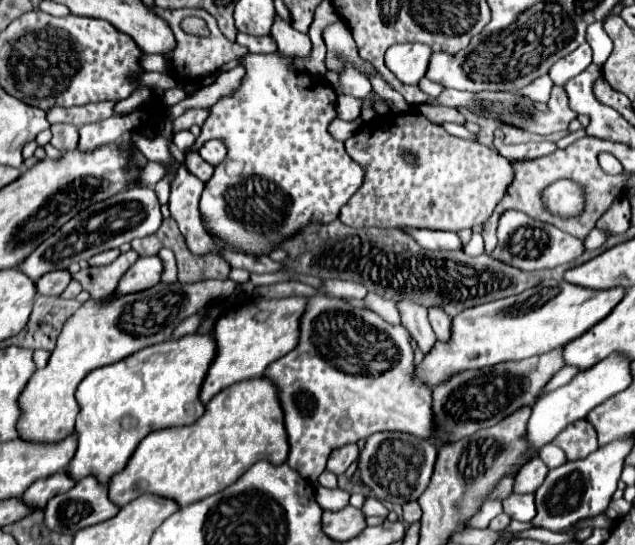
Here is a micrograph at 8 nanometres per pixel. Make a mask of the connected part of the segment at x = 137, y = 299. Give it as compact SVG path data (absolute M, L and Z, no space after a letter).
M198 281L198 283L158 283L150 289L114 295L104 299L86 301L62 327L58 335L56 349L52 351L48 365L36 371L26 385L20 403L22 419L18 421L18 433L26 441L60 441L74 431L76 415L80 405L76 401L76 387L80 381L94 369L118 363L134 351L140 351L150 345L164 343L172 337L178 323L186 317L202 311L210 303L224 301L236 283L226 281Z

